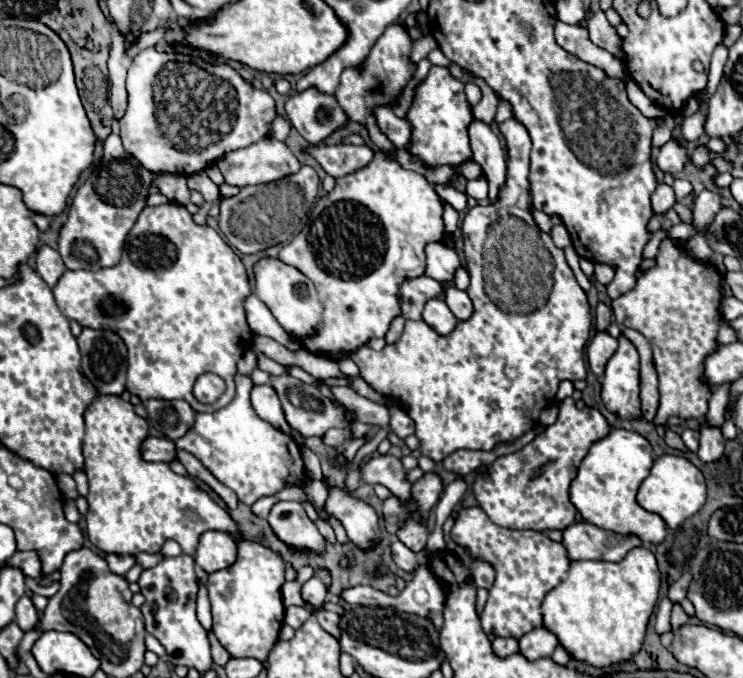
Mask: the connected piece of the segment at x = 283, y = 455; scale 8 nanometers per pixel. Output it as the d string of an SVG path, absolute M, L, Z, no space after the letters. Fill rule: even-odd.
M237 374L235 383L236 394L231 404L213 414L199 412L195 424L175 442L175 446L191 452L219 482L237 494L239 502L251 506L259 498L279 492L285 484L295 484L305 470L293 438L255 414L251 406L251 378Z

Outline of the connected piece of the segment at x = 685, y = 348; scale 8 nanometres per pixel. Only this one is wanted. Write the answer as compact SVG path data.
M665 238L659 246L657 264L641 274L635 288L629 290L625 296L613 300L613 314L619 326L633 328L641 332L651 348L653 348L653 364L659 376L659 408L655 414L655 426L663 426L667 418L701 418L707 414L707 402L711 392L705 392L705 384L701 384L701 360L717 348L715 336L719 330L719 302L721 302L721 282L723 276L709 264L701 264L693 260L683 248L673 244Z

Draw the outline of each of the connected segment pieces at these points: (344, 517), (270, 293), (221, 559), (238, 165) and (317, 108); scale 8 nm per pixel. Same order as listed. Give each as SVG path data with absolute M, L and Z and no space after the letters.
M331 488L327 500L327 512L333 514L347 530L349 540L357 546L367 548L379 540L377 514L365 502L351 496L347 490Z
M261 258L253 266L255 274L255 294L265 306L271 310L271 314L277 318L277 322L289 332L291 336L305 338L311 336L321 322L321 302L317 298L317 292L313 288L313 282L301 274L297 268L281 262L279 258Z
M209 530L199 538L199 546L195 552L195 564L205 572L217 572L229 568L237 558L237 544L227 532Z
M265 138L265 140L259 140L257 144L251 144L247 148L241 148L241 150L235 150L235 152L229 152L225 154L219 162L219 170L223 172L225 176L225 182L227 184L233 184L233 186L249 186L249 184L267 184L267 182L275 182L275 180L281 180L281 178L287 178L291 174L297 174L301 164L299 160L293 156L293 152L283 144L283 142L277 142L277 140L271 140L271 138Z
M313 88L289 96L285 112L289 122L309 144L319 144L347 122L347 114L341 110L335 96L313 92Z

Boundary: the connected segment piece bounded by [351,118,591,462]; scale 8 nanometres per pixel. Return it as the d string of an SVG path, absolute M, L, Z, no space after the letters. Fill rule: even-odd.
M509 118L505 128L501 122L499 130L507 142L509 186L501 188L501 196L495 202L495 212L509 212L501 212L505 218L501 218L501 214L485 218L485 212L483 218L477 218L473 212L467 212L461 226L463 252L471 278L467 288L473 302L471 318L461 320L447 336L437 334L423 320L405 320L405 330L395 344L387 344L381 352L361 346L351 356L361 370L361 376L379 394L399 404L413 418L419 450L435 462L445 460L445 456L457 450L493 450L499 442L515 442L539 424L539 414L555 400L559 382L585 380L587 376L583 350L591 330L589 304L565 260L563 250L553 244L549 234L535 230L537 224L531 218L527 180L532 147L530 136L525 132L525 126L517 124L513 118ZM493 222L497 222L493 226L497 232L487 232Z

